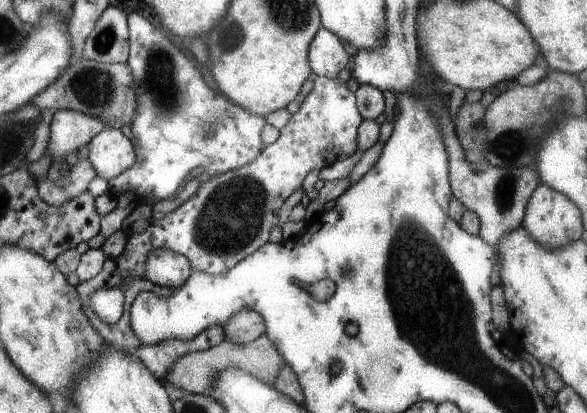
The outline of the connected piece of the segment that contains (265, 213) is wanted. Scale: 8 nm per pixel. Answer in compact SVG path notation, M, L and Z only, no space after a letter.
M316 77L313 89L301 100L299 111L293 114L290 122L281 128L280 138L260 153L256 160L243 167L214 175L201 183L197 191L172 212L158 221L150 220L149 225L140 233L126 235L126 245L122 253L114 260L116 268L124 277L144 277L147 271L147 260L150 253L157 248L176 251L186 255L194 271L214 273L217 275L228 272L247 256L254 254L270 240L270 230L280 226L280 208L282 204L298 190L303 190L306 176L314 168L320 170L332 164L336 158L346 158L355 152L357 128L362 122L361 114L356 105L356 94L345 82L336 79Z

